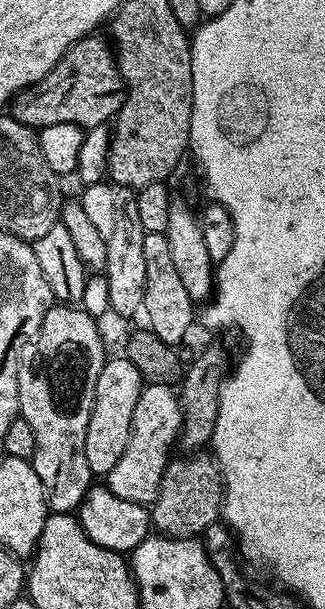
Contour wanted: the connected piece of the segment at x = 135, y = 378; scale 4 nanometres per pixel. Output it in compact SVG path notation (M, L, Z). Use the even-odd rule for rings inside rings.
M127 355L109 356L102 371L98 371L98 387L94 395L94 407L90 411L90 423L86 427L86 463L90 463L93 475L106 475L122 459L126 443L130 439L130 427L134 419L134 407L138 395L145 387L144 377L130 363Z

